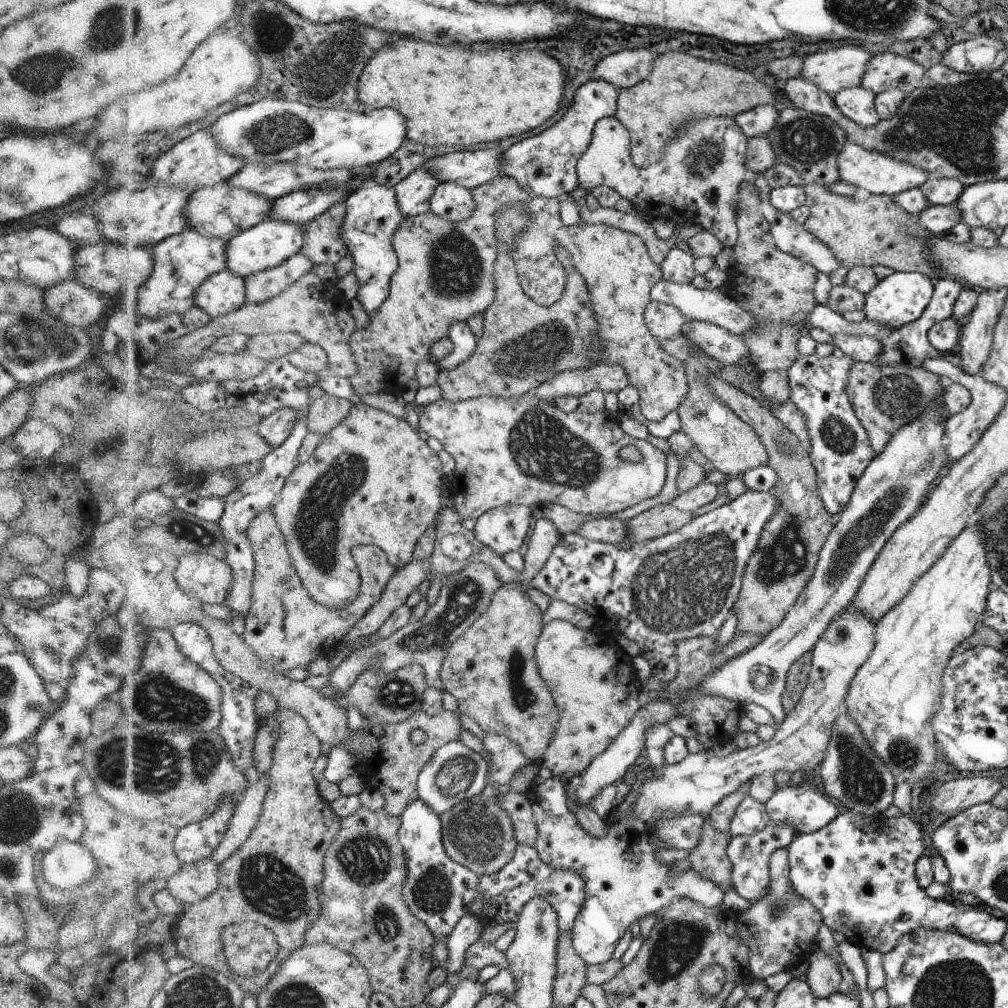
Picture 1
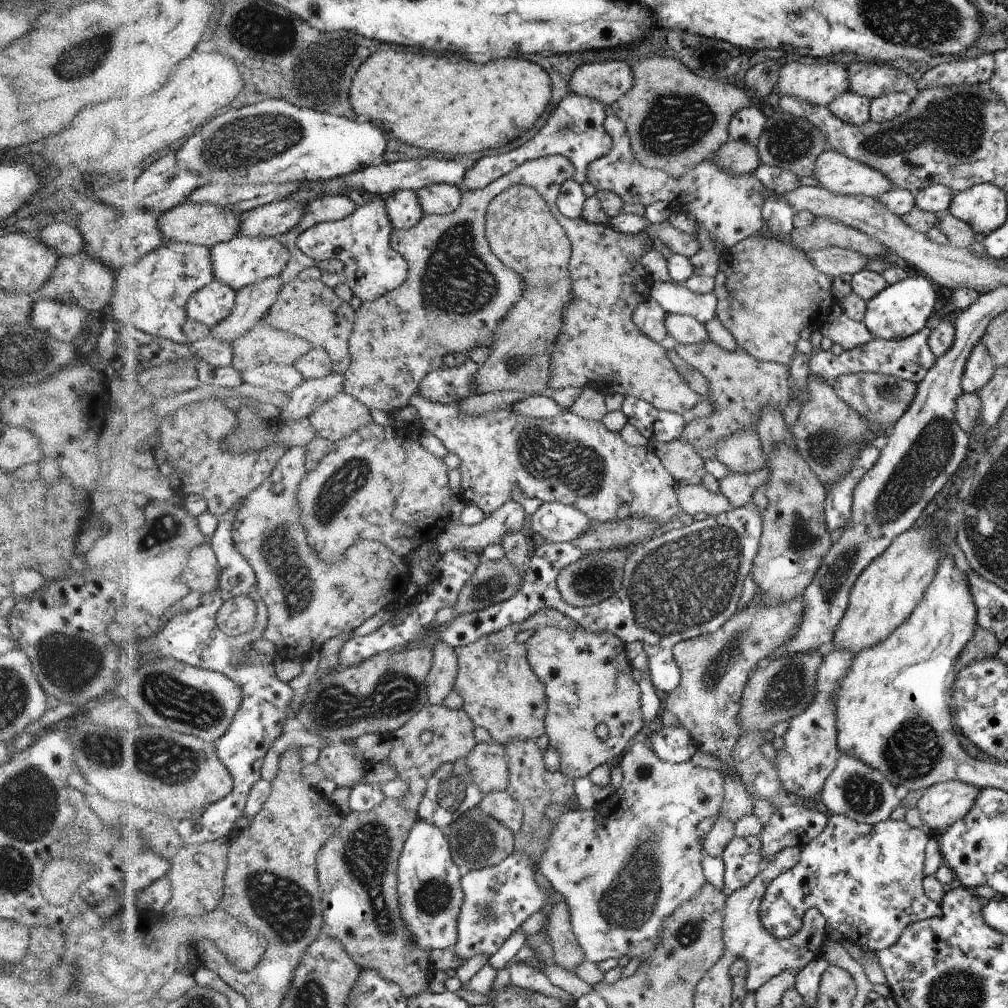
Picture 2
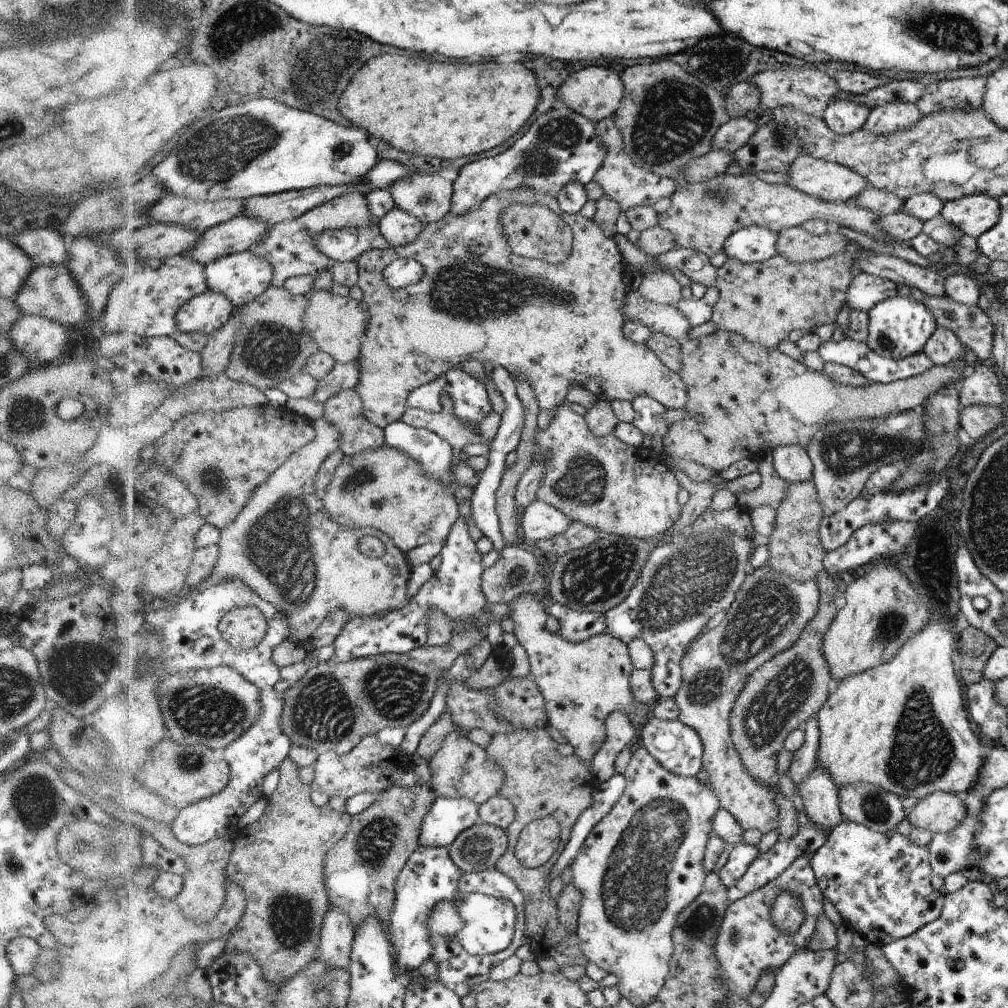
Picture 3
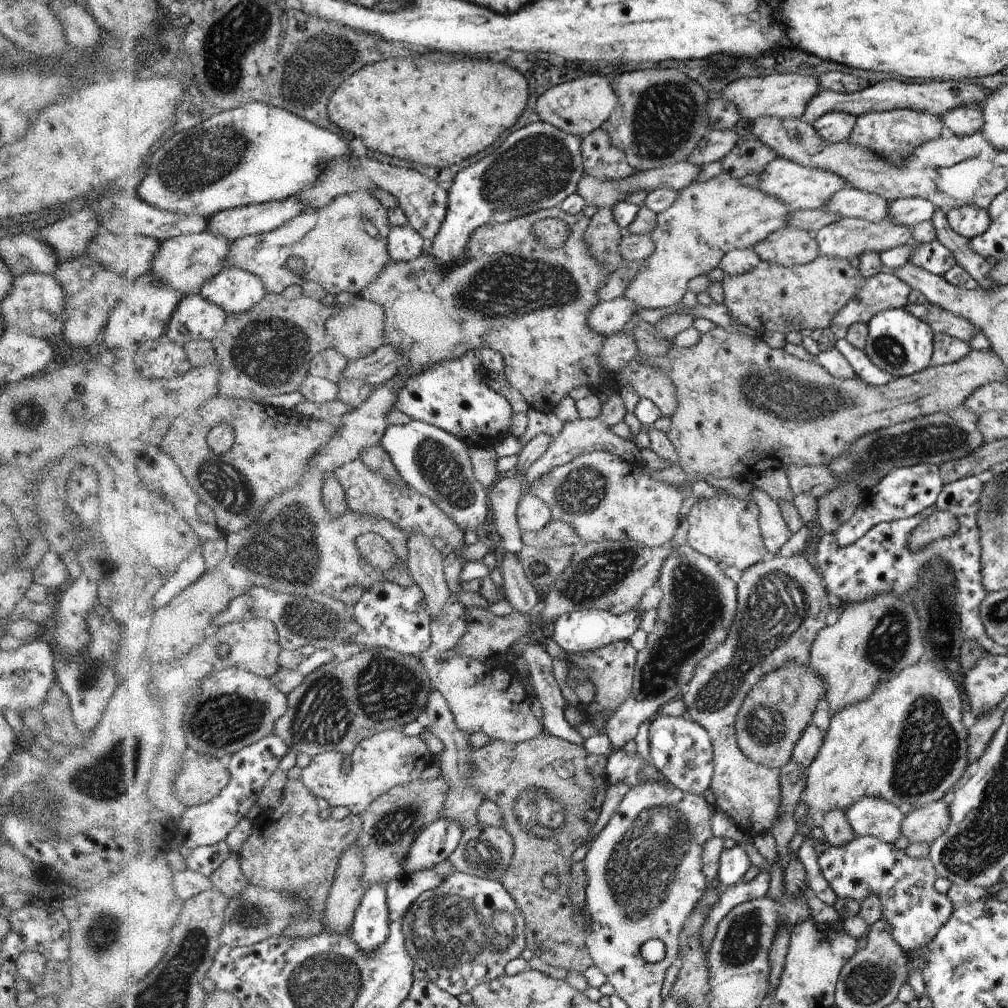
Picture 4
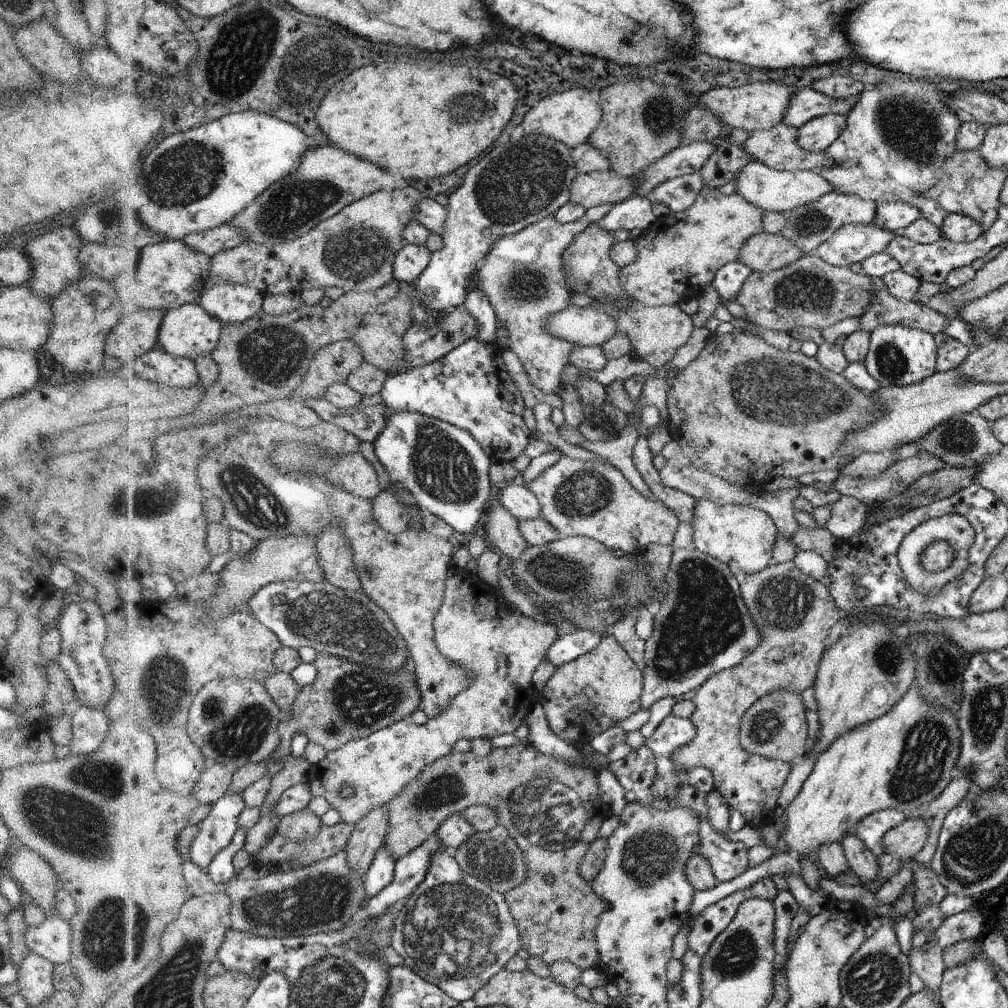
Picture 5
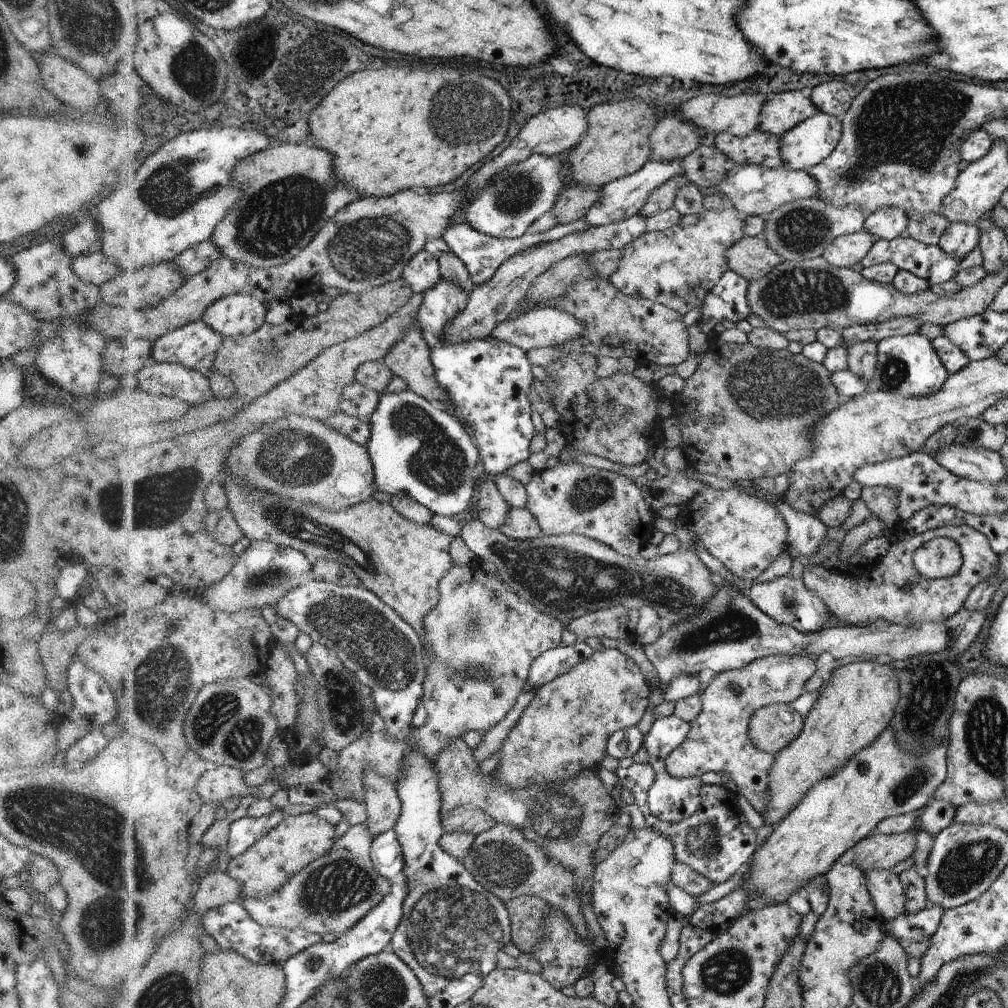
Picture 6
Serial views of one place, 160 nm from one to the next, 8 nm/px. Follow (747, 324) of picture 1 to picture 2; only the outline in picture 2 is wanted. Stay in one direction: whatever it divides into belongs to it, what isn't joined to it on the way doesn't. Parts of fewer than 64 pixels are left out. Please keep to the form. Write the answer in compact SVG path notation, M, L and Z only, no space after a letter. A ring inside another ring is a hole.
M654 281L650 298L666 313L694 316L704 325L718 318L718 298L713 293L694 294L682 283Z

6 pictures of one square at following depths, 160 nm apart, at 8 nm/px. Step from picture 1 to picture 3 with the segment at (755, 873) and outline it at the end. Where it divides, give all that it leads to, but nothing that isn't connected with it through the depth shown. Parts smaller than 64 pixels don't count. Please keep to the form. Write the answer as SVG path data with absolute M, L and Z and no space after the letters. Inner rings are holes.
M742 842L734 846L731 848L726 864L717 872L720 880L728 889L733 887L745 875L758 855L758 848L748 843Z

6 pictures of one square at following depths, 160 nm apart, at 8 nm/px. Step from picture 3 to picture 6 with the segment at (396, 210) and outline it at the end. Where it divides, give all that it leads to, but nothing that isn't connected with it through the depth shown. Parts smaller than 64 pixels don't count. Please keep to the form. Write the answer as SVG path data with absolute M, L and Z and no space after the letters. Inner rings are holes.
M426 250L420 251L406 265L403 277L408 281L414 293L433 289L442 279L438 258Z

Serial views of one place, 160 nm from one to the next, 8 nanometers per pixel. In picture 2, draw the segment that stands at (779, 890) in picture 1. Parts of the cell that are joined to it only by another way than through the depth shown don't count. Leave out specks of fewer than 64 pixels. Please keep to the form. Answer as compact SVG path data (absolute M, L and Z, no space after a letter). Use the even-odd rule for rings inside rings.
M791 847L780 850L774 858L766 861L759 874L743 888L728 894L723 919L723 940L726 954L719 961L720 968L730 970L734 960L744 958L748 962L746 985L747 991L757 991L768 980L786 971L800 971L809 963L821 958L826 935L827 920L818 908L809 910L802 920L802 928L796 930L794 936L775 938L762 925L762 899L766 897L767 888L784 872L799 864L802 847Z

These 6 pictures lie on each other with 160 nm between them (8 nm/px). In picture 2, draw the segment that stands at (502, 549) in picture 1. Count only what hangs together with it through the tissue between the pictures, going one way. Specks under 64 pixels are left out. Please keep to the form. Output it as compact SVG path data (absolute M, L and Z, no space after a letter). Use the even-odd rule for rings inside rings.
M508 500L503 507L493 511L479 524L464 526L449 524L436 538L435 548L440 554L451 549L469 549L483 552L487 546L500 544L508 532L520 532L526 512L518 502Z

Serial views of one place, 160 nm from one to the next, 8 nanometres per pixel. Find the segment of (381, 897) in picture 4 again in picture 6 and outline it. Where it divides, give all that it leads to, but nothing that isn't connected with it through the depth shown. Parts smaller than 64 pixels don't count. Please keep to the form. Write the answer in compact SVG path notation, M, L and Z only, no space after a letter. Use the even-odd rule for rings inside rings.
M388 829L379 834L372 843L372 864L389 881L402 876L403 852L395 830Z

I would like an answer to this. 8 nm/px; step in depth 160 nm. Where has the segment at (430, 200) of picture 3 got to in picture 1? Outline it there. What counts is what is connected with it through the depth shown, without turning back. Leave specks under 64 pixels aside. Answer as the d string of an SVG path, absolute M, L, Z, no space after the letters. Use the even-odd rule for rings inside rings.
M440 182L431 196L431 212L451 223L470 219L475 212L471 189L456 183Z

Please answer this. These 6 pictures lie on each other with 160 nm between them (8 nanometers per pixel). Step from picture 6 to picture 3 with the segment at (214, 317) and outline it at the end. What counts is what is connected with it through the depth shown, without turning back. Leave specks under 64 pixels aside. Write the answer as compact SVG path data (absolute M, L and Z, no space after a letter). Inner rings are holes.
M251 250L215 260L207 266L207 272L209 290L226 295L238 309L252 304L274 287L275 266Z

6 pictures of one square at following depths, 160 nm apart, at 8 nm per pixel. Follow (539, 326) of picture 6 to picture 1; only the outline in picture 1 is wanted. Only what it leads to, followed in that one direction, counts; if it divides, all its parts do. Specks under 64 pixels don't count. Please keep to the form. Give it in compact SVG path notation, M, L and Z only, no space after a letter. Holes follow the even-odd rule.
M696 319L692 322L686 320L682 334L686 334L706 355L721 365L739 365L742 358L751 356L751 348L742 335L728 332L719 325Z

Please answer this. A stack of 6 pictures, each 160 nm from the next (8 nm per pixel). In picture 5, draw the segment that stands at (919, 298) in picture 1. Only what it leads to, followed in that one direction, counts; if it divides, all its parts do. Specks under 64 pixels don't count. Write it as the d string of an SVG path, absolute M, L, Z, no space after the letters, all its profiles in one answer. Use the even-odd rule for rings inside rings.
M882 324L871 333L866 369L880 387L904 387L923 383L938 372L938 346L935 336L904 324Z

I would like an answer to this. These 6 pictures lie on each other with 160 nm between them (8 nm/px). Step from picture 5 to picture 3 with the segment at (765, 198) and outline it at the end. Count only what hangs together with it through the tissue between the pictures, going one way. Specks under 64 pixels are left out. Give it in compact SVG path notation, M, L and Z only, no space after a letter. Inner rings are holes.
M806 152L800 153L791 162L786 175L786 185L828 203L850 202L860 191L866 190L868 184L866 178L856 171L838 163L817 159Z

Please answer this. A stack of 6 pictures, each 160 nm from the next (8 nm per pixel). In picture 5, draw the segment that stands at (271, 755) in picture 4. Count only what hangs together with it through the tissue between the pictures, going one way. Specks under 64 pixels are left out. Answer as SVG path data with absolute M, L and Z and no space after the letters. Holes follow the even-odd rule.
M233 794L223 797L219 802L216 802L208 817L199 825L200 833L193 841L191 846L191 858L195 864L198 864L202 870L210 870L210 864L214 862L214 858L228 848L234 841L236 832L240 830L240 818L242 814L248 809L246 804L245 794Z

